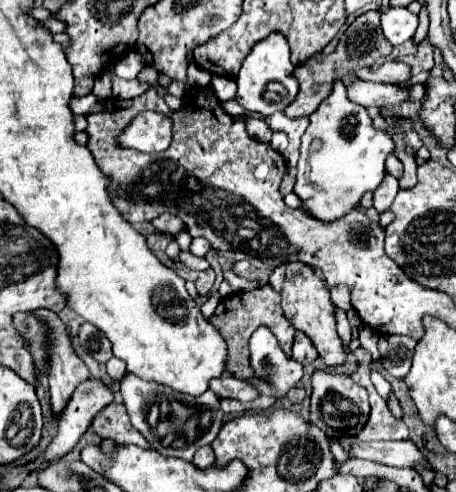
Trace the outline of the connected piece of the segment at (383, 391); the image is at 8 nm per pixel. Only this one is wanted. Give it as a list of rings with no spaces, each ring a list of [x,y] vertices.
[[[374,370],[370,371],[370,377],[379,395],[387,401],[390,393],[392,392],[390,383],[379,372]]]

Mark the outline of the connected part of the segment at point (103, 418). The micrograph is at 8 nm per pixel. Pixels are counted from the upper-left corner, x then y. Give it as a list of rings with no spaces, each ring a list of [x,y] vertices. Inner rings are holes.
[[[112,403],[102,413],[98,413],[98,417],[94,417],[92,421],[92,429],[96,431],[98,437],[112,439],[120,447],[126,447],[126,445],[138,445],[144,449],[148,447],[142,433],[138,433],[138,429],[130,425],[128,413],[122,403]]]

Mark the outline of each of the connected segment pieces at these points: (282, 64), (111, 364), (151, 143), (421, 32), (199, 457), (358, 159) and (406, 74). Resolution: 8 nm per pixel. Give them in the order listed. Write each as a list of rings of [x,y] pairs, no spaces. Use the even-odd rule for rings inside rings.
[[[270,33],[266,39],[258,41],[246,55],[242,69],[236,75],[236,83],[238,83],[236,101],[244,107],[244,111],[262,115],[284,111],[294,101],[300,89],[298,79],[294,77],[294,65],[290,61],[290,45],[286,37],[282,37],[282,33]],[[268,83],[280,83],[280,85],[268,85]]]
[[[112,357],[112,359],[106,363],[106,371],[108,371],[108,375],[110,375],[114,381],[120,381],[120,379],[122,379],[122,373],[126,373],[126,365],[122,365],[122,361],[118,361],[118,358]]]
[[[146,111],[124,129],[120,145],[128,145],[142,153],[154,153],[164,151],[170,145],[170,139],[172,139],[170,119],[160,113]]]
[[[426,3],[422,5],[422,11],[420,11],[418,17],[420,17],[420,25],[418,25],[416,35],[412,37],[414,41],[422,41],[426,37],[426,33],[428,33],[428,9],[426,9]]]
[[[204,445],[204,447],[196,449],[196,453],[194,453],[194,463],[196,463],[200,469],[210,467],[210,465],[214,463],[214,451],[212,451],[212,447],[210,447],[210,445]]]
[[[336,81],[334,91],[326,101],[318,105],[318,109],[310,115],[310,125],[302,135],[300,145],[300,159],[298,159],[298,173],[294,193],[302,199],[302,209],[314,213],[320,221],[336,221],[338,217],[346,215],[354,205],[360,203],[364,191],[374,191],[380,181],[384,179],[384,163],[386,157],[394,153],[396,143],[390,139],[388,133],[374,129],[368,111],[362,105],[356,105],[346,95],[346,85]]]
[[[386,61],[376,69],[362,69],[358,79],[362,81],[376,81],[376,83],[392,83],[392,85],[406,85],[412,77],[412,67],[400,61]]]

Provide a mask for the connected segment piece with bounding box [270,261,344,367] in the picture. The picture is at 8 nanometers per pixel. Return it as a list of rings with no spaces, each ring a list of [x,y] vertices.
[[[300,261],[278,265],[274,269],[274,273],[270,275],[270,287],[276,293],[280,293],[286,319],[314,341],[314,345],[316,345],[320,357],[326,361],[326,365],[334,367],[334,365],[344,363],[344,349],[342,349],[342,341],[336,333],[336,319],[334,319],[334,305],[330,301],[330,291],[324,285],[324,281],[314,273],[314,269]]]

